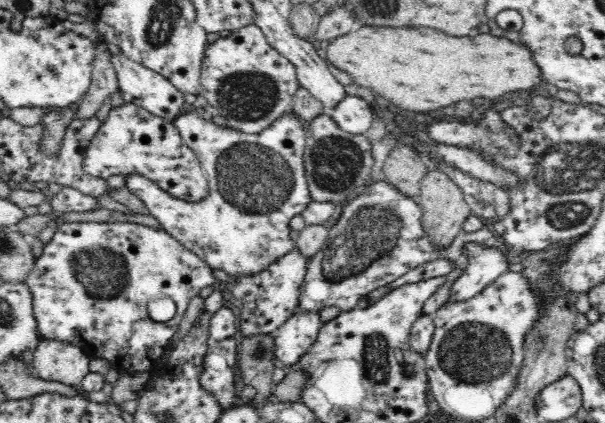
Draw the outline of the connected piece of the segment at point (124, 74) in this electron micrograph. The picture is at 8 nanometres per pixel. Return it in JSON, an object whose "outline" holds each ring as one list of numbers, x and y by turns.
{"outline":[[117,50,112,55,112,66,116,71,118,79,118,90,122,92,125,103,136,104,146,111,158,117,174,120,181,114,182,106,185,103,185,94,178,91,166,77,128,59]]}

